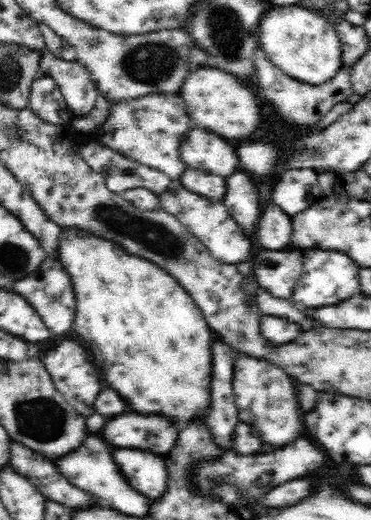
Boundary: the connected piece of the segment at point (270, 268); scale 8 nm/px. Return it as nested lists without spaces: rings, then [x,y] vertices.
[[[263,251],[252,263],[253,274],[277,298],[291,300],[296,283],[302,277],[304,255],[285,251]]]

